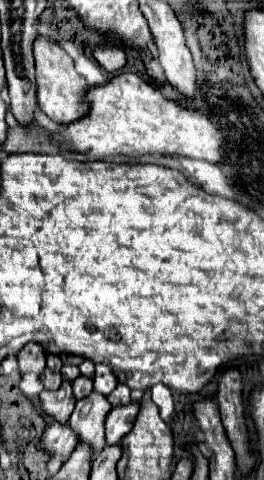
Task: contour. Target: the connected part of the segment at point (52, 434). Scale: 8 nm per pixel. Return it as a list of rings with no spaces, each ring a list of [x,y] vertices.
[[[53,422],[45,430],[41,442],[43,442],[43,450],[49,458],[61,458],[65,462],[77,446],[77,436],[73,434],[73,430],[69,430],[69,426]]]

